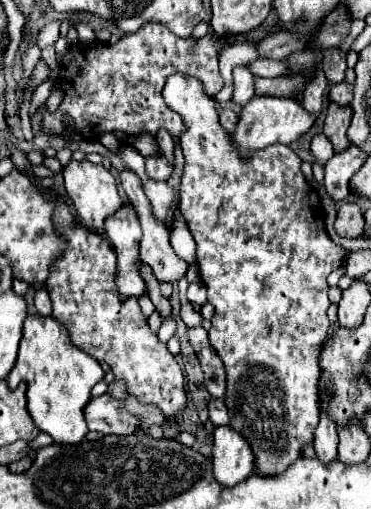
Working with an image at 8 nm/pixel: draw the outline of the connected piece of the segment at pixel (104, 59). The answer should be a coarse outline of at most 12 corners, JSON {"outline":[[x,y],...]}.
{"outline":[[159,23],[61,59],[65,99],[43,113],[61,135],[173,137],[169,75],[223,87],[211,35],[179,39]]}

